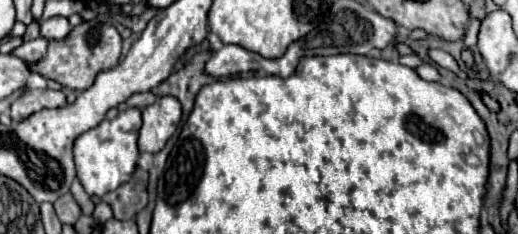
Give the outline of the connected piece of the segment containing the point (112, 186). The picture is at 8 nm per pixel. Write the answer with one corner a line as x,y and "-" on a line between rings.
130,108
126,112
120,112
114,120
104,120
96,128
76,138
74,142
76,176
90,196
104,196
106,192
116,190
120,184
130,180
140,154
136,146
140,124
142,124
140,110

